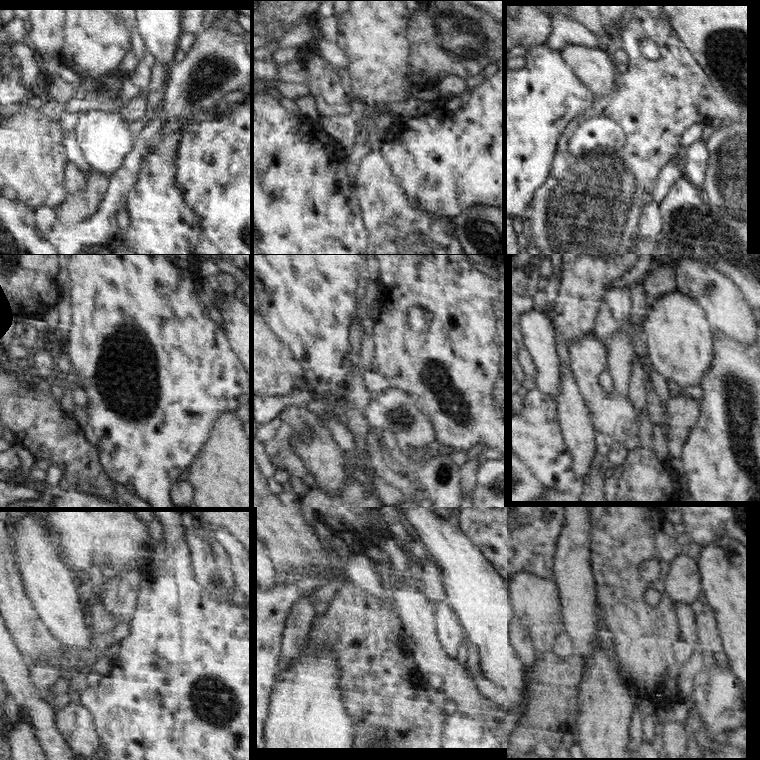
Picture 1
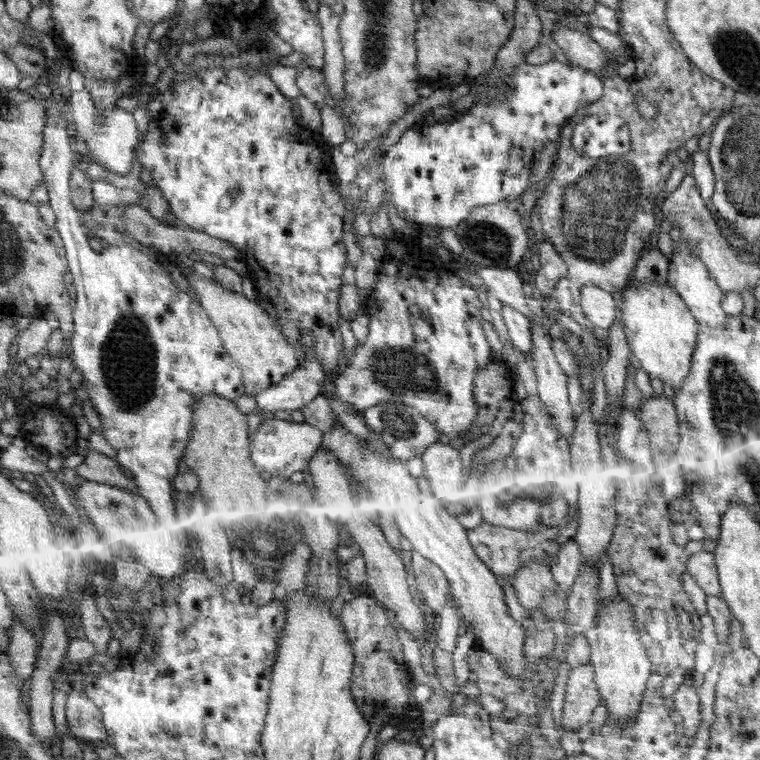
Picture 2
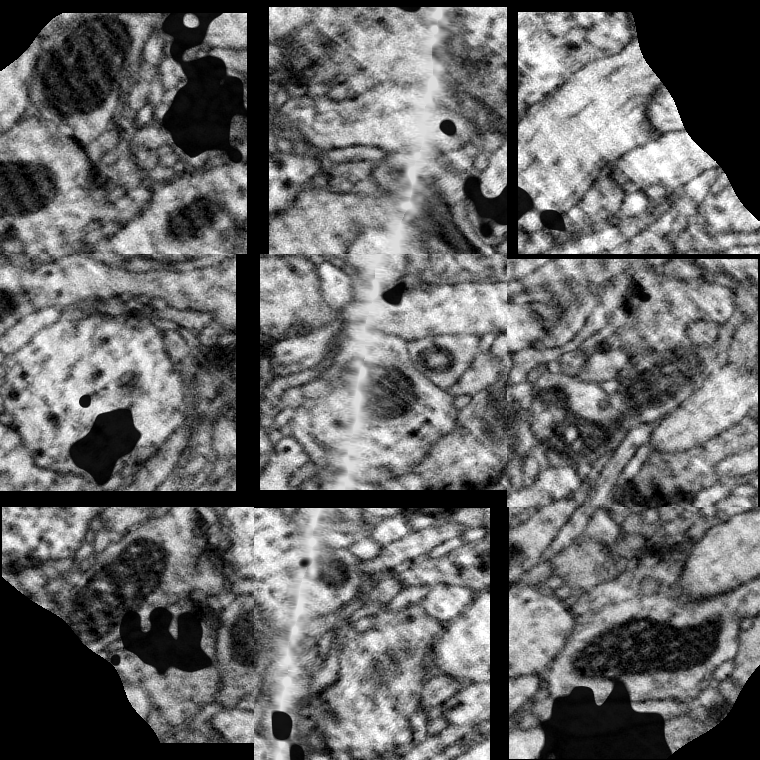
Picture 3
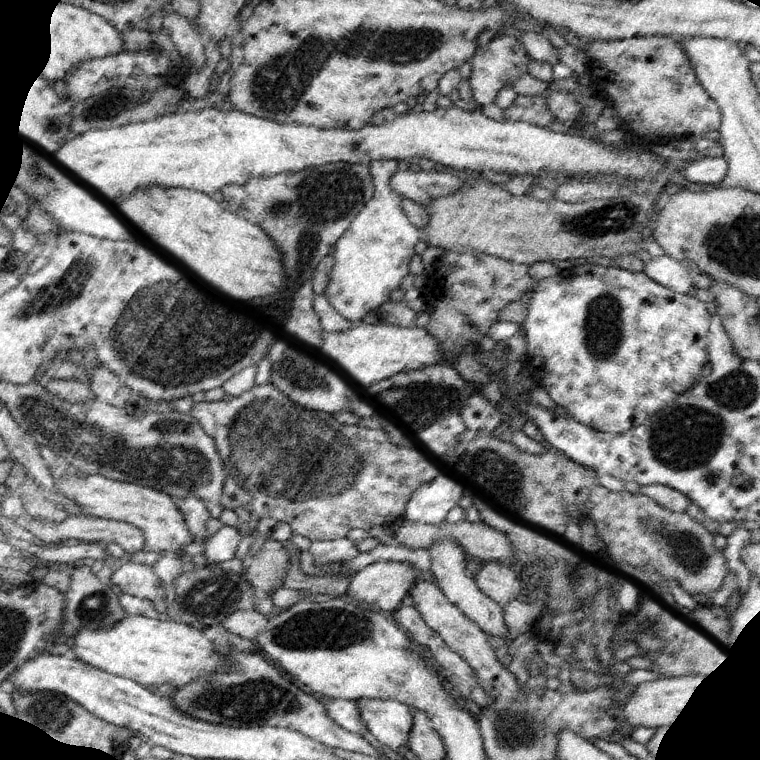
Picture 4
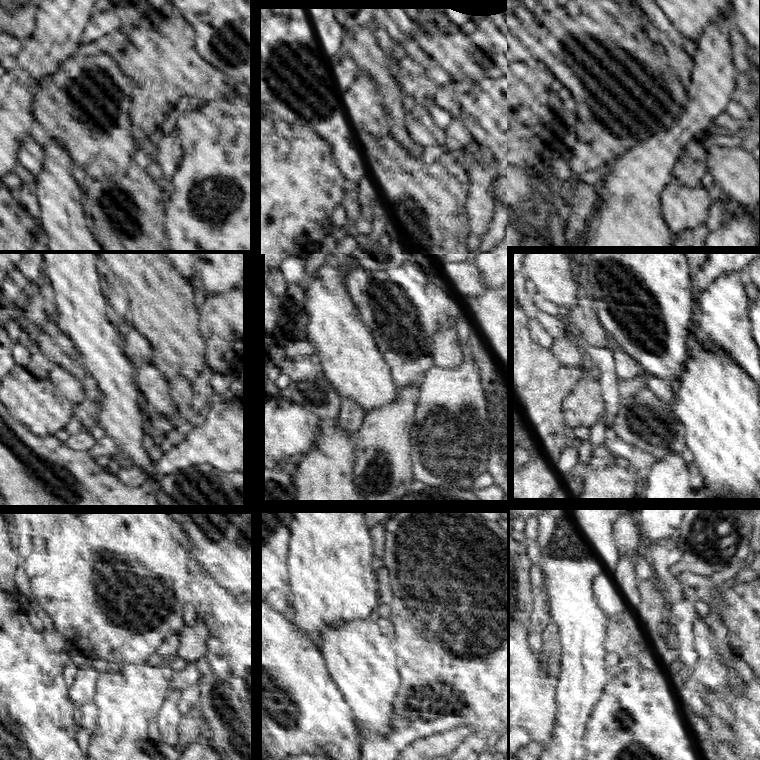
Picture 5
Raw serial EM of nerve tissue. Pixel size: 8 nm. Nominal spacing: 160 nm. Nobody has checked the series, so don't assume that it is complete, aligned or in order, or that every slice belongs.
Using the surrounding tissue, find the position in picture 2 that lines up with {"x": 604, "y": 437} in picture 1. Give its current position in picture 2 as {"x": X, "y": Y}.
{"x": 594, "y": 445}

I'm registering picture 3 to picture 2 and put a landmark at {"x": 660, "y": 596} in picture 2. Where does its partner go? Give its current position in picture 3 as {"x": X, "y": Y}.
{"x": 719, "y": 455}

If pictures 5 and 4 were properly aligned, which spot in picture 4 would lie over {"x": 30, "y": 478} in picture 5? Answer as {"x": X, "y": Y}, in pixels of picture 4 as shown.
{"x": 434, "y": 32}

